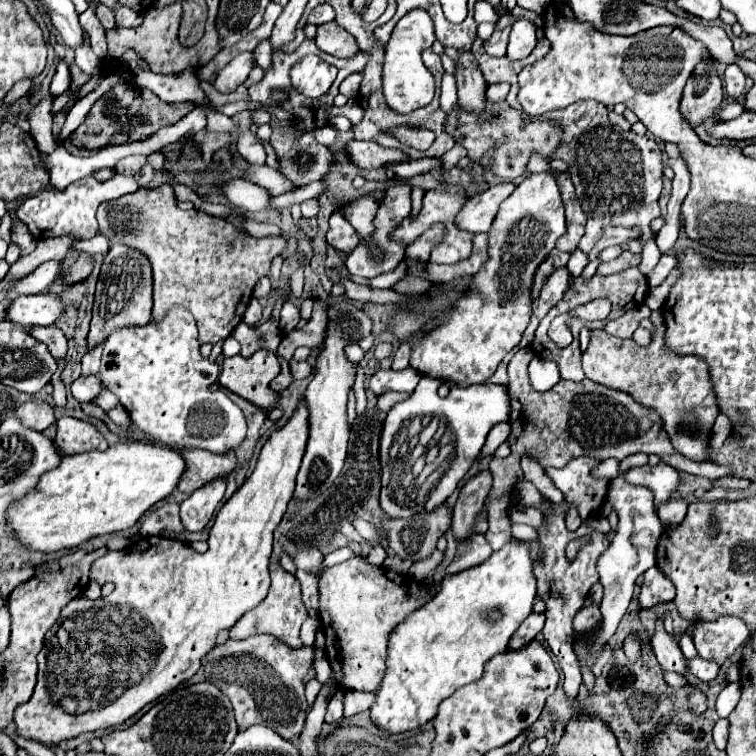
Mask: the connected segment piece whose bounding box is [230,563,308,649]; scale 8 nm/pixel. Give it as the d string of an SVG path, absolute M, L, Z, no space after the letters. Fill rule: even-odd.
M272 563L270 565L270 577L272 577L272 585L270 585L270 591L268 591L266 599L258 607L250 609L248 613L244 613L236 621L236 625L230 629L230 639L248 639L252 635L266 633L266 635L274 635L276 639L280 639L288 647L300 649L300 647L304 647L304 643L300 641L300 635L298 633L300 633L300 625L308 617L306 607L302 603L300 583L298 583L298 579L294 575L286 573L278 563Z

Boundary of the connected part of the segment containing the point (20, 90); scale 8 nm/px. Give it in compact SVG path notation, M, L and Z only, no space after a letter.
M22 79L22 81L20 81L20 83L16 83L16 87L12 87L12 91L6 95L6 99L4 99L4 105L10 105L10 103L18 101L20 97L24 97L24 95L28 93L28 89L30 89L30 81Z

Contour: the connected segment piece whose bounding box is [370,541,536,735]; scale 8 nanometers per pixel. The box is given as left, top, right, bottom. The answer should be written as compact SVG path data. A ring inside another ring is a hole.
M508 543L496 551L480 567L450 575L444 579L440 593L424 607L412 611L390 635L386 651L386 673L376 689L376 699L370 705L370 719L376 727L390 735L416 731L432 721L438 713L440 701L450 697L456 689L482 677L484 665L498 653L504 653L510 637L532 613L536 597L536 579L532 573L530 553L524 543Z

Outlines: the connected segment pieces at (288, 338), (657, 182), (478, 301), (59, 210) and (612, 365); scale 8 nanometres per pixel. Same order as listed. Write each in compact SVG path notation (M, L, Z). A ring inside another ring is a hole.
M316 299L312 319L302 329L294 329L288 335L284 335L284 339L278 347L278 355L284 357L286 361L290 361L294 351L302 345L306 345L310 349L322 347L324 339L326 339L326 331L328 331L328 307Z
M592 99L576 101L564 109L556 109L552 115L542 115L540 119L556 119L564 131L564 143L550 159L568 161L568 173L588 217L586 233L580 239L578 249L590 253L604 229L614 225L640 227L644 233L640 243L652 237L650 221L660 217L658 197L662 193L662 153L656 141L612 125L608 121L608 109Z
M536 173L526 177L514 193L504 199L500 205L496 219L490 229L490 239L488 239L488 261L482 265L482 269L470 279L470 293L456 297L456 301L448 307L444 307L438 313L432 313L430 319L424 317L424 313L416 311L396 311L390 317L390 333L400 341L400 343L410 343L412 355L410 355L410 365L418 369L420 373L442 379L442 381L452 381L456 385L468 387L474 383L484 383L488 377L496 373L496 367L500 361L510 353L522 339L522 333L530 321L532 315L532 283L536 269L540 263L546 261L550 251L556 247L558 237L566 233L566 223L564 223L564 209L562 209L562 199L560 199L560 189L556 183L556 177L550 173ZM436 319L438 325L426 333L422 339L412 339L424 323Z
M114 175L110 181L96 181L94 177L86 177L80 181L74 181L68 185L68 189L64 191L54 191L54 189L44 189L36 195L30 195L24 199L18 217L26 223L28 231L32 233L34 239L48 239L48 237L56 237L56 235L78 235L80 239L90 239L96 235L98 231L98 223L96 223L96 209L102 201L110 201L110 199L118 199L126 193L134 193L138 189L138 181L130 175Z
M652 311L650 321L654 323L654 335L646 347L636 345L632 339L618 339L604 333L602 329L594 329L590 347L582 355L584 373L590 381L626 391L636 399L636 403L654 409L662 417L662 425L678 453L696 463L708 461L710 435L714 419L720 413L708 373L708 363L700 357L682 357L668 349L664 341L666 325L660 311Z

